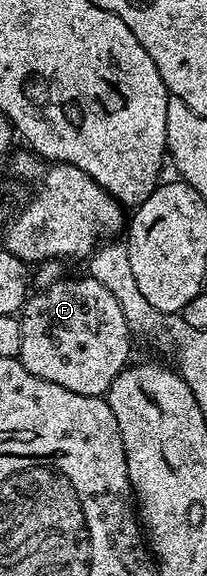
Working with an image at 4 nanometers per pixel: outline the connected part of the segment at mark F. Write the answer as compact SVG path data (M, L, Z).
M61 278L37 290L24 304L18 318L22 325L22 349L18 356L20 364L34 373L34 377L42 377L42 381L54 381L54 385L62 385L62 389L70 389L70 393L104 397L121 371L129 366L128 354L132 351L134 336L128 330L126 317L122 317L118 301L114 301L110 289L106 289L99 278Z

